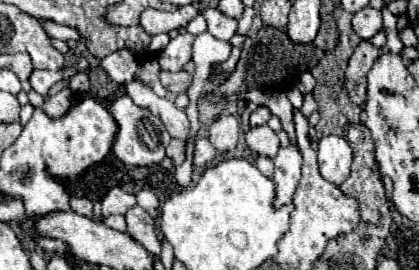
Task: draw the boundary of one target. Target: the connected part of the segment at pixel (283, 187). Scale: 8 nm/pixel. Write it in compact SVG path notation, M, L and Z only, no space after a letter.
M295 145L281 147L277 157L273 159L275 163L275 207L289 205L295 195L295 187L301 179L301 153L297 151Z

